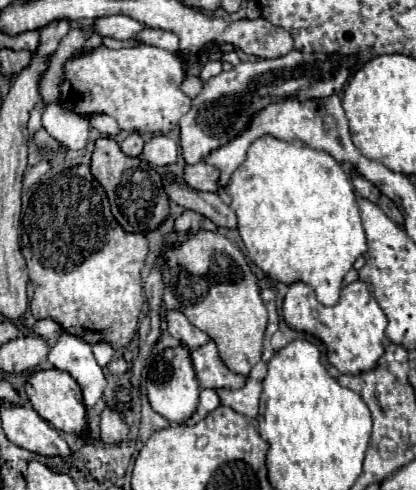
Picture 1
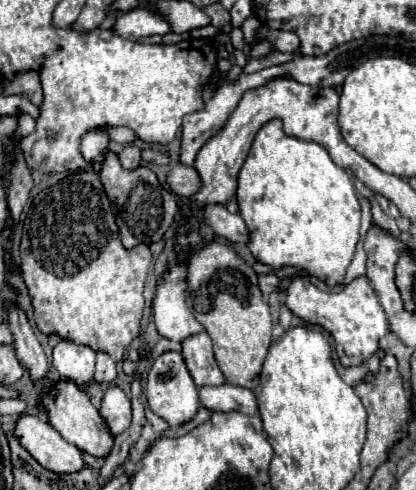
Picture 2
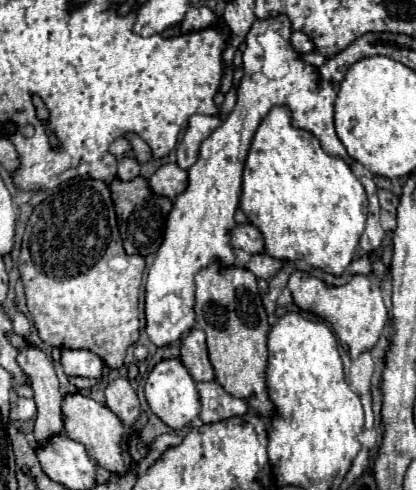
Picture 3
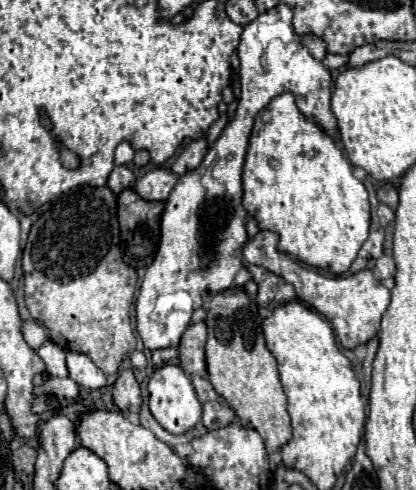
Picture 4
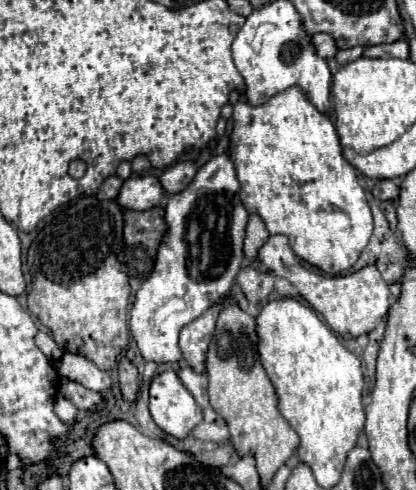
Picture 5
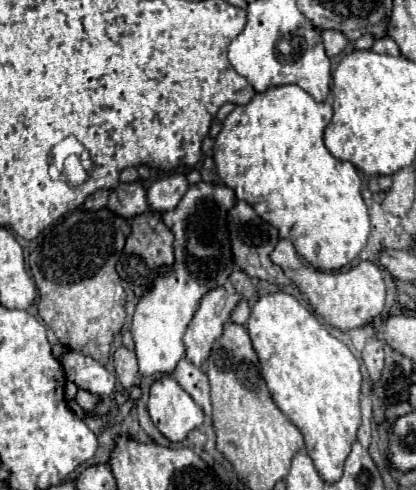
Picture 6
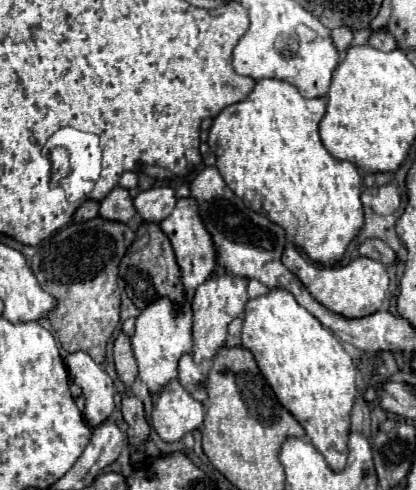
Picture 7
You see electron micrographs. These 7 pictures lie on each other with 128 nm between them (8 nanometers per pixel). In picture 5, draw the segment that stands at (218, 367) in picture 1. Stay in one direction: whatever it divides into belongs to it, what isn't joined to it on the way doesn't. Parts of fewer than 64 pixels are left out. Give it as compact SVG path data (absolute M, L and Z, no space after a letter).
M210 306L200 318L192 320L186 324L180 332L180 350L186 360L186 364L202 374L204 372L204 360L206 360L206 350L210 344L210 338L214 334L214 324L216 316L220 314L222 306Z

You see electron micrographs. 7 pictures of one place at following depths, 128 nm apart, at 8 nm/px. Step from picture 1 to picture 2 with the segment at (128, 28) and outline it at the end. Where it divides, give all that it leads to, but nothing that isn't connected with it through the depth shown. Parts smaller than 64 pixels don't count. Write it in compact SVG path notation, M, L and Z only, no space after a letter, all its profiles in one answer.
M138 8L138 10L130 10L126 14L118 14L112 32L128 38L128 40L136 40L142 36L154 36L154 34L166 34L170 32L170 24L154 14L150 8Z

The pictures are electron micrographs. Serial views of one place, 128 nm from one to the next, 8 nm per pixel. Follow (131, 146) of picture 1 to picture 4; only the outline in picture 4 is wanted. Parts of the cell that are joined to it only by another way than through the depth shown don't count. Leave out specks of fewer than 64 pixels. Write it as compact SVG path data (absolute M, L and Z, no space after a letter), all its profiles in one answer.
M116 166L108 178L108 188L112 188L112 192L120 194L124 188L128 188L132 182L136 180L134 172L128 166Z

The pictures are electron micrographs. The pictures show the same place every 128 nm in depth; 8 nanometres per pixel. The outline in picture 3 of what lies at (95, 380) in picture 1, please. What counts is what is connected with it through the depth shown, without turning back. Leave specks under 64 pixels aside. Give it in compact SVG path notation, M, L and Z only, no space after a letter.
M60 350L60 366L66 376L98 378L102 374L102 360L90 350Z

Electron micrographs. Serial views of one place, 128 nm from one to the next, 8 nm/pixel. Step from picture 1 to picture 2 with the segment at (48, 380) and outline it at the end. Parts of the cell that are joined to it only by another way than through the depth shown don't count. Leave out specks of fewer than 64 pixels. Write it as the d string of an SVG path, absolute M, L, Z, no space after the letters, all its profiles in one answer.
M62 380L58 384L54 384L48 392L42 394L42 406L48 414L48 422L62 434L64 440L68 440L70 444L78 446L80 450L96 456L96 458L106 458L108 452L112 450L112 434L108 430L108 426L104 424L104 418L100 416L100 412L90 404L90 398L84 390L80 390L74 382L70 380Z

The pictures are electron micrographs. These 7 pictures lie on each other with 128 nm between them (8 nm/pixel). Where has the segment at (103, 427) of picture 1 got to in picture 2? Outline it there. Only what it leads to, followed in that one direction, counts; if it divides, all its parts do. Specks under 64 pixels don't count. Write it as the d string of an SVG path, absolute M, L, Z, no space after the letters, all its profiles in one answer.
M110 388L106 390L102 398L102 418L108 424L110 432L122 434L130 422L132 422L132 410L130 410L130 400L122 392L122 388Z

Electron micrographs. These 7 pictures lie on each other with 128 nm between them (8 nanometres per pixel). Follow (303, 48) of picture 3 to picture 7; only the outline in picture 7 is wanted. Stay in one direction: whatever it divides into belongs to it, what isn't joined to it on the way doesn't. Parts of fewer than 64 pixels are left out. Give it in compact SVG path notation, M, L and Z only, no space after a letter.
M346 26L334 28L330 32L330 36L332 36L332 42L334 42L334 46L336 46L338 52L344 52L344 50L350 48L350 42L352 42L352 30L350 28L346 28Z

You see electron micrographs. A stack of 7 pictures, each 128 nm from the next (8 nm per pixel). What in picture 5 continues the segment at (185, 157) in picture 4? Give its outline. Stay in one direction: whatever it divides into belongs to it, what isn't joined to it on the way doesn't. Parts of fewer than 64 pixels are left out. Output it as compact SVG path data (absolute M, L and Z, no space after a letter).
M178 162L166 168L166 172L160 176L160 182L170 194L176 194L182 192L192 182L196 170L198 166L194 162Z

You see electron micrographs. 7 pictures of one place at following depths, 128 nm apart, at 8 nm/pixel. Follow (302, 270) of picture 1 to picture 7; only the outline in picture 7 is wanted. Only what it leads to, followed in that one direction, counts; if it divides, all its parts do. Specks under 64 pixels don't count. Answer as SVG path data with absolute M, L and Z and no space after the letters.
M270 78L260 80L246 100L224 108L214 118L208 146L216 154L216 168L220 170L220 176L248 208L268 216L274 224L282 226L286 240L302 248L312 262L336 264L344 258L348 244L360 234L364 226L364 210L360 202L362 178L352 162L338 160L324 148L318 134L318 124L324 114L324 98L308 100L288 82Z

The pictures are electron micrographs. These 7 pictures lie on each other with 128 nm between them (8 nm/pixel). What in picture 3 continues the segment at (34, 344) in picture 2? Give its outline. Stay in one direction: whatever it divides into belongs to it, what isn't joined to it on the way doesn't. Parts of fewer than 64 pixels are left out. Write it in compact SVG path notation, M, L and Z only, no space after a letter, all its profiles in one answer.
M26 344L18 350L16 356L18 366L28 376L28 382L34 390L34 402L38 408L36 414L36 428L34 436L36 442L46 442L52 434L64 432L64 418L62 418L62 394L58 390L58 378L52 360L32 344Z

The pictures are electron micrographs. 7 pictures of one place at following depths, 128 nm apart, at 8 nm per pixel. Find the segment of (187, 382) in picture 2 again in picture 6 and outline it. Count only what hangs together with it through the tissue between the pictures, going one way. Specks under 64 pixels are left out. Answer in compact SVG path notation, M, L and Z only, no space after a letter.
M162 376L152 384L148 412L154 426L172 442L184 440L204 422L202 408L172 376Z

